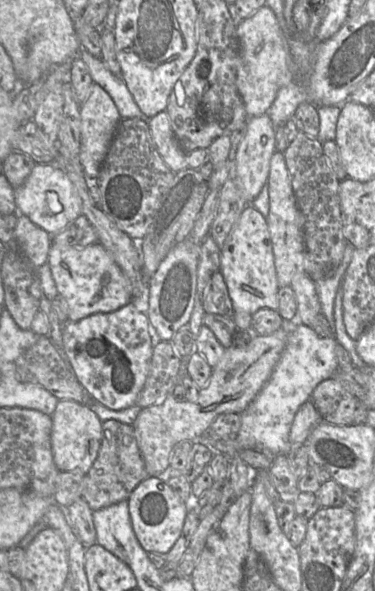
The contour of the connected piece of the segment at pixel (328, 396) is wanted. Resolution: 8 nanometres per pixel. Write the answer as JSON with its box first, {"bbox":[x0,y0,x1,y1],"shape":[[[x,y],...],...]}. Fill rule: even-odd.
{"bbox":[311,378,358,425],"shape":[[[329,378],[317,385],[311,401],[323,420],[334,425],[352,425],[358,403],[357,397],[337,380]]]}

